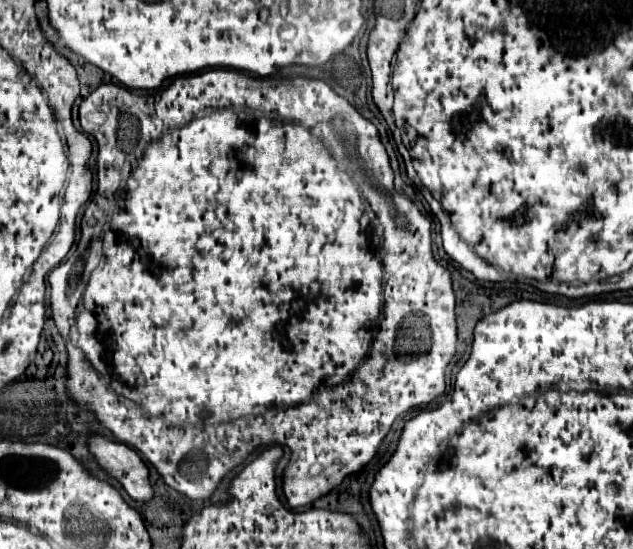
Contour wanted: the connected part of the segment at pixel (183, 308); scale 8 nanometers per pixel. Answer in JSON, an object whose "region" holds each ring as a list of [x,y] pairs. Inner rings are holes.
{"region":[[[210,69],[210,71],[204,71],[202,75],[186,75],[186,77],[178,77],[178,79],[172,81],[170,87],[166,87],[166,89],[162,89],[162,91],[156,91],[154,95],[150,95],[150,93],[132,93],[132,91],[128,91],[126,87],[118,87],[118,85],[108,83],[108,85],[100,85],[98,89],[94,89],[94,91],[80,103],[80,125],[82,125],[82,129],[84,129],[90,137],[94,137],[96,143],[98,143],[98,191],[96,191],[96,195],[92,197],[92,201],[88,203],[88,207],[86,207],[86,211],[84,211],[82,225],[80,225],[82,235],[80,235],[80,241],[78,241],[78,245],[76,245],[76,253],[72,253],[64,263],[60,263],[58,269],[54,269],[54,271],[50,273],[50,277],[48,277],[48,283],[50,283],[50,289],[52,289],[52,293],[50,293],[50,303],[52,303],[54,321],[56,321],[56,327],[58,327],[58,331],[60,331],[62,337],[68,337],[70,327],[72,327],[74,323],[78,323],[78,331],[80,331],[78,347],[86,353],[88,361],[94,365],[94,369],[98,371],[98,375],[100,375],[100,377],[112,377],[112,379],[116,377],[116,379],[126,387],[126,389],[124,389],[126,397],[130,397],[132,401],[140,403],[148,413],[152,413],[152,415],[160,415],[160,417],[168,419],[172,425],[168,425],[166,421],[160,421],[158,417],[152,417],[152,415],[144,413],[144,409],[140,409],[140,407],[128,407],[124,401],[118,399],[118,395],[112,391],[112,387],[108,387],[106,381],[102,381],[102,379],[94,373],[94,369],[90,369],[90,367],[86,367],[86,365],[68,365],[68,381],[66,381],[66,385],[68,385],[70,395],[76,399],[76,403],[78,403],[80,407],[86,407],[88,411],[96,413],[98,421],[100,421],[106,429],[110,429],[118,441],[122,441],[122,443],[126,443],[126,445],[130,445],[130,447],[136,447],[136,449],[138,449],[138,451],[140,451],[140,453],[142,453],[142,455],[156,467],[156,471],[162,475],[162,479],[166,481],[166,485],[170,485],[172,489],[176,489],[176,491],[180,491],[180,493],[184,493],[184,495],[188,495],[190,499],[208,499],[208,497],[214,493],[214,489],[216,489],[216,485],[220,483],[220,479],[222,479],[228,471],[232,471],[236,465],[240,465],[240,463],[246,459],[246,455],[250,455],[250,453],[252,453],[256,447],[260,447],[260,445],[274,445],[274,443],[276,443],[276,445],[288,447],[290,453],[292,453],[290,465],[288,465],[286,471],[284,471],[284,485],[282,485],[284,495],[286,495],[286,499],[288,499],[288,505],[294,507],[294,509],[296,509],[296,507],[306,507],[306,505],[314,503],[318,497],[324,497],[324,495],[326,495],[330,489],[334,489],[336,485],[340,485],[342,479],[344,479],[346,475],[356,473],[356,471],[360,471],[366,463],[370,463],[370,461],[376,457],[376,453],[378,453],[382,441],[384,441],[386,435],[390,433],[390,427],[392,427],[392,423],[396,421],[398,415],[402,415],[402,413],[406,413],[406,411],[410,411],[410,409],[414,409],[414,407],[428,405],[432,399],[436,399],[438,395],[444,393],[444,387],[446,387],[444,373],[446,373],[446,367],[448,367],[448,363],[452,361],[452,357],[454,357],[454,353],[456,353],[456,311],[454,311],[454,309],[456,309],[456,295],[454,295],[454,289],[452,289],[452,275],[450,275],[450,271],[448,271],[446,267],[442,267],[442,265],[434,259],[434,255],[432,255],[430,221],[420,213],[420,209],[418,209],[410,199],[398,195],[394,189],[394,183],[392,183],[394,175],[392,175],[392,169],[390,169],[390,158],[388,153],[386,153],[386,149],[384,149],[384,145],[382,145],[380,135],[378,135],[378,129],[376,129],[368,119],[364,119],[364,117],[362,117],[362,115],[360,115],[360,113],[358,113],[358,111],[356,111],[344,97],[336,95],[336,93],[330,89],[328,83],[324,83],[324,81],[320,81],[320,79],[304,79],[304,77],[296,77],[296,79],[252,77],[252,75],[238,73],[238,71],[230,71],[230,69]],[[238,105],[248,105],[250,109],[260,109],[260,111],[276,113],[278,119],[284,121],[284,123],[280,125],[278,121],[272,121],[272,119],[242,117],[242,115],[238,115],[238,113],[234,113],[234,111],[230,111],[230,109],[228,109],[228,111],[216,111],[216,113],[210,113],[210,115],[202,115],[202,117],[196,119],[196,115],[198,115],[198,113],[204,113],[206,109],[224,109],[224,107],[238,107]],[[290,123],[298,123],[298,125],[302,125],[302,127],[306,127],[306,129],[314,129],[314,127],[318,125],[318,129],[320,129],[320,133],[322,133],[322,139],[326,141],[328,147],[332,147],[332,145],[330,145],[330,143],[332,143],[332,137],[334,137],[334,143],[342,143],[341,145],[344,145],[344,159],[346,159],[346,161],[344,161],[344,169],[346,169],[346,171],[360,183],[360,187],[362,187],[364,193],[370,193],[370,191],[376,193],[376,195],[372,195],[372,197],[378,197],[378,201],[368,201],[368,203],[370,203],[372,211],[376,213],[376,217],[378,217],[378,221],[380,221],[380,225],[382,225],[382,229],[384,229],[384,237],[382,237],[382,239],[384,239],[384,241],[382,241],[382,249],[384,249],[382,265],[384,265],[384,267],[380,267],[380,255],[378,255],[378,251],[376,251],[372,239],[366,237],[366,227],[364,227],[364,223],[362,223],[364,203],[362,203],[362,197],[360,197],[360,193],[358,193],[356,183],[350,179],[350,175],[346,175],[346,173],[338,167],[338,161],[332,159],[332,155],[326,151],[326,147],[322,145],[320,139],[314,139],[310,133],[290,133],[290,129],[296,129],[296,127],[290,127]],[[112,203],[114,203],[114,209],[112,209],[112,213],[110,213],[110,227],[108,227],[108,231],[106,231],[106,241],[104,241],[104,237],[102,237],[102,235],[104,235],[104,225],[108,225],[108,211],[110,211]],[[326,203],[332,203],[332,205],[334,205],[334,211],[330,211]],[[382,285],[384,285],[384,319],[382,319],[382,323],[380,323],[380,331],[378,331],[378,335],[376,335],[376,339],[374,339],[374,343],[372,343],[372,329],[374,329],[376,319],[380,317],[380,311],[382,311]],[[82,295],[84,295],[84,311],[78,313],[78,317],[76,317],[76,307],[78,307]],[[198,417],[206,417],[204,423],[220,423],[220,425],[196,427]],[[314,463],[322,463],[322,467],[324,467],[322,473],[316,475],[316,477],[312,477],[312,475],[308,473],[308,469],[310,469]]]}

